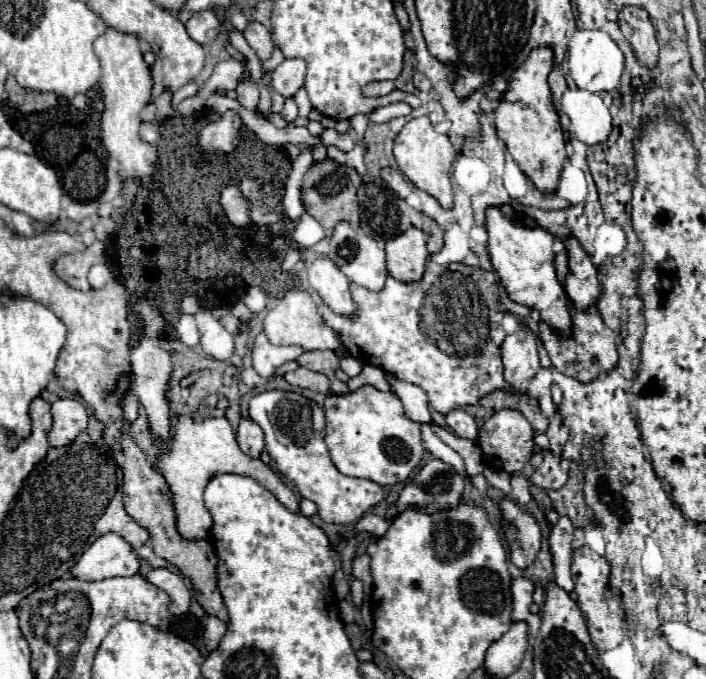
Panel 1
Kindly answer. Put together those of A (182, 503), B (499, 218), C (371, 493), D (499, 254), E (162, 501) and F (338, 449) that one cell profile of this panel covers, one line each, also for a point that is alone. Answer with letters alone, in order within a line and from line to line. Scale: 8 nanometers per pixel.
A
B D
C
E
F

